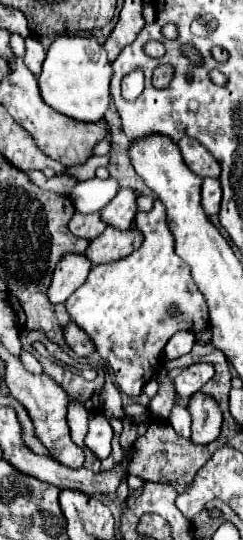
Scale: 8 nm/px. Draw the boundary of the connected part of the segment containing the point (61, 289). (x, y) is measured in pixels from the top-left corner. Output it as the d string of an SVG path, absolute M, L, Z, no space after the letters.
M66 254L54 270L52 282L48 286L48 300L52 304L66 302L68 296L86 282L90 268L92 264L84 254Z

